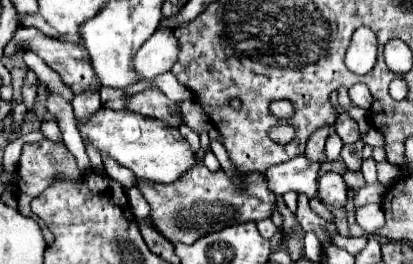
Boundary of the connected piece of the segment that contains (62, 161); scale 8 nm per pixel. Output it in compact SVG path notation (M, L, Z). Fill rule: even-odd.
M40 140L40 142L32 142L32 144L24 144L22 148L22 156L18 162L18 170L16 170L16 198L18 198L18 212L29 217L33 217L30 208L32 198L36 198L38 194L44 192L44 188L48 188L52 184L52 180L62 174L70 180L76 178L78 164L76 158L66 150L66 146L62 142L54 142L54 140Z

